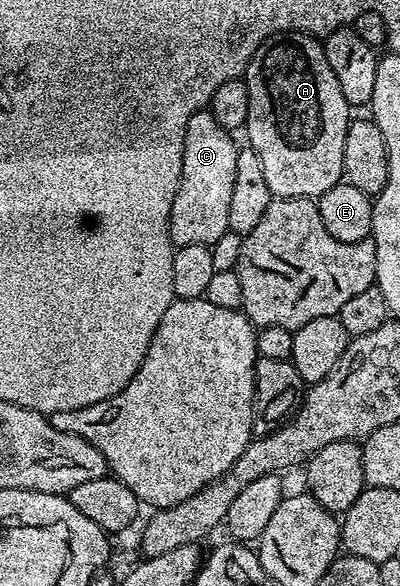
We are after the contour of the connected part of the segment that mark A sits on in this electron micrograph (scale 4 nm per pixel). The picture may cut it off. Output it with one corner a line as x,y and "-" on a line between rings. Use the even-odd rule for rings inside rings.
291,30
287,34
272,34
270,38
266,38
263,44
259,44
259,48
255,48
255,56
251,56
251,60
247,64
247,68
244,72
244,80
247,84
247,120
243,127
243,134
249,137
247,142
248,149
253,150
259,156
260,162
263,163
263,176
267,180
267,188
271,188
274,198
312,198
314,200
321,197
323,192
327,192
333,186
336,186
338,182
342,181
345,169
343,168
343,144
347,144
347,128
351,121
351,107
349,101
343,96
343,91
339,89
339,80
335,80
335,72
331,72
331,64
327,64
327,56
325,55
324,45
312,34
300,34
298,30

